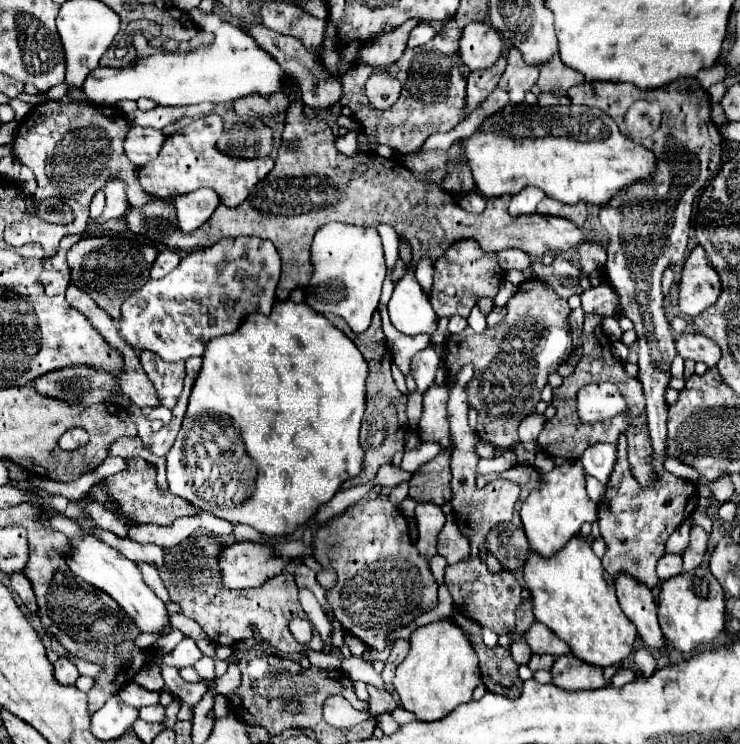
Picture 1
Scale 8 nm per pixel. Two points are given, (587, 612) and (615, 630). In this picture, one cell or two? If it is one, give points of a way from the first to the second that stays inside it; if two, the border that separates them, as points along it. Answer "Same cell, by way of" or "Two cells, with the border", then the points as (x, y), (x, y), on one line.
Same cell, by way of (610, 618)

